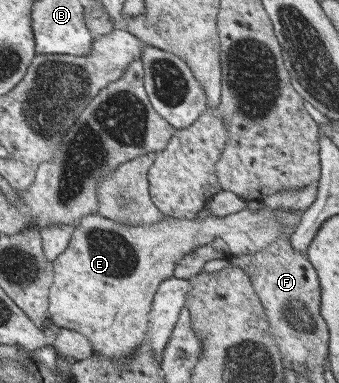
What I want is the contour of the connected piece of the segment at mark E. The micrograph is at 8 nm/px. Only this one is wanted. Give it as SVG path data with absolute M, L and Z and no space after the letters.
M262 207L259 210L245 208L224 217L165 217L152 225L127 226L101 216L98 212L87 215L72 233L72 242L67 250L53 262L55 282L50 291L52 320L60 328L80 332L82 336L86 336L92 342L96 355L104 355L115 361L120 357L129 357L147 339L149 311L159 284L174 275L175 265L184 255L215 238L220 238L227 244L232 257L258 252L275 242L282 233L290 236L298 225L300 216L302 212L280 212Z

